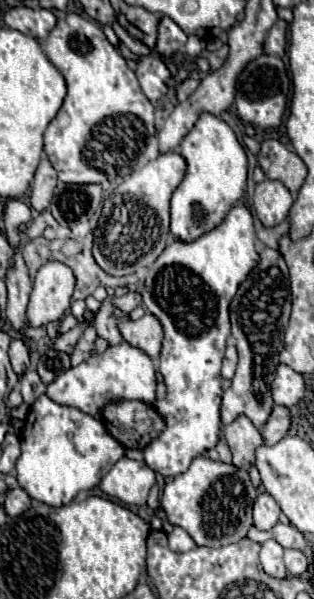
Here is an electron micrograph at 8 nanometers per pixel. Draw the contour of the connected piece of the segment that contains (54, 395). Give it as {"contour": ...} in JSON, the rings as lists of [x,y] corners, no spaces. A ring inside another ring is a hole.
{"contour":[[[120,342],[118,346],[108,346],[106,352],[92,354],[82,364],[59,373],[58,378],[54,378],[54,382],[46,386],[46,396],[54,400],[56,404],[78,408],[80,412],[100,420],[102,408],[108,402],[140,400],[144,404],[154,404],[156,402],[156,370],[154,370],[152,358],[146,352],[138,350],[136,346],[130,346],[128,342]]]}

